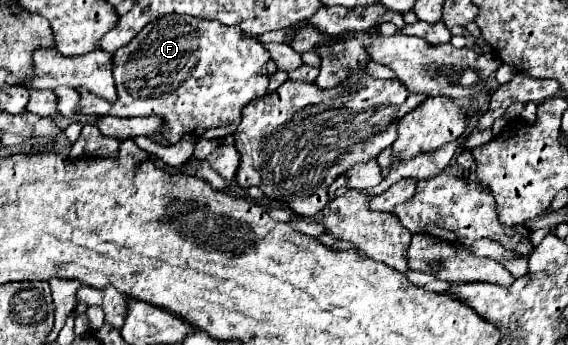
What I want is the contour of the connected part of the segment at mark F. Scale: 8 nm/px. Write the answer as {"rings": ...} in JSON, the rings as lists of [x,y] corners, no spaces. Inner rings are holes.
{"rings":[[[162,17],[162,19],[156,19],[156,21],[148,23],[128,45],[120,47],[114,53],[114,81],[116,81],[116,89],[118,89],[118,101],[114,105],[104,105],[104,99],[98,99],[98,97],[90,95],[88,91],[80,89],[78,93],[80,93],[82,101],[80,101],[78,107],[84,115],[100,115],[100,117],[104,117],[104,115],[114,115],[114,117],[150,117],[150,115],[158,115],[158,117],[164,119],[166,131],[168,131],[168,133],[162,133],[162,137],[154,139],[162,145],[178,143],[184,133],[194,133],[200,139],[222,139],[226,135],[232,135],[236,131],[236,127],[240,125],[240,115],[242,115],[244,105],[248,105],[250,101],[260,99],[260,97],[266,95],[266,87],[268,87],[266,65],[268,65],[268,61],[270,61],[270,53],[264,47],[264,43],[258,41],[256,37],[244,37],[240,27],[224,27],[222,23],[212,23],[208,19],[196,19],[196,17]]]}

